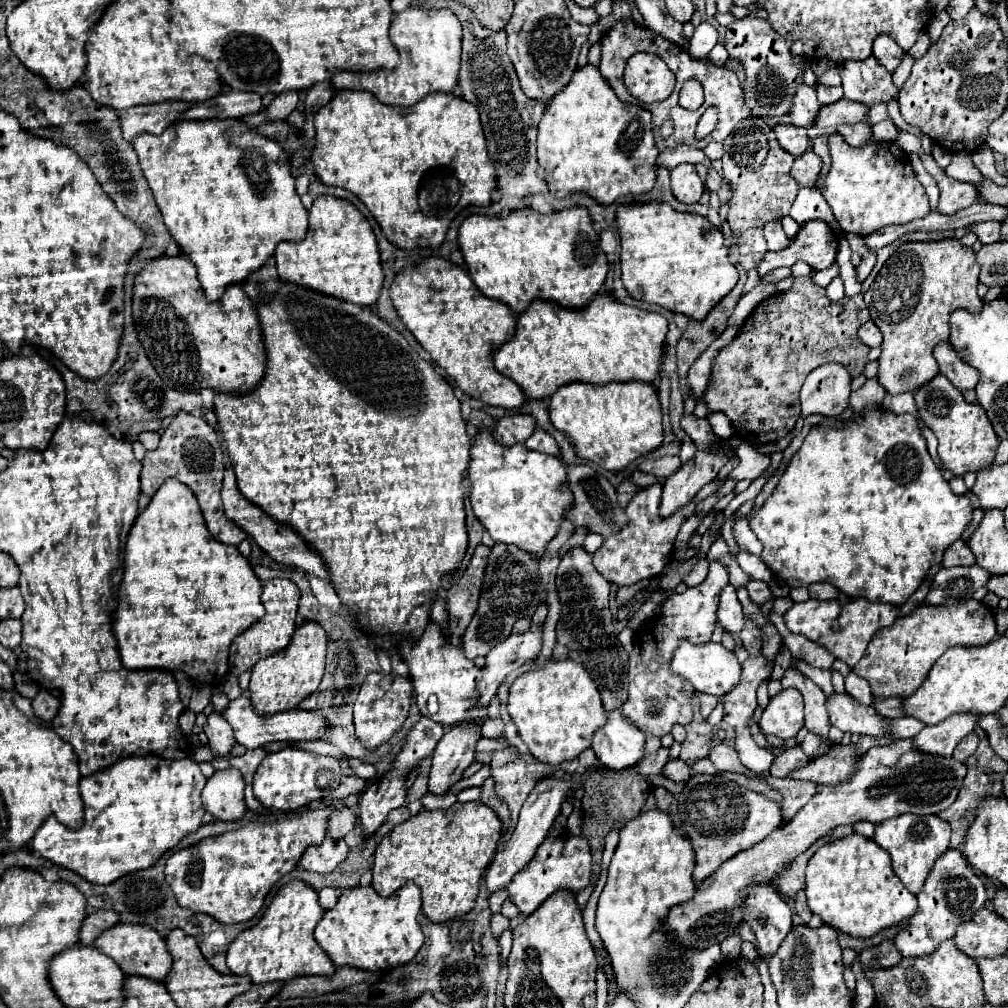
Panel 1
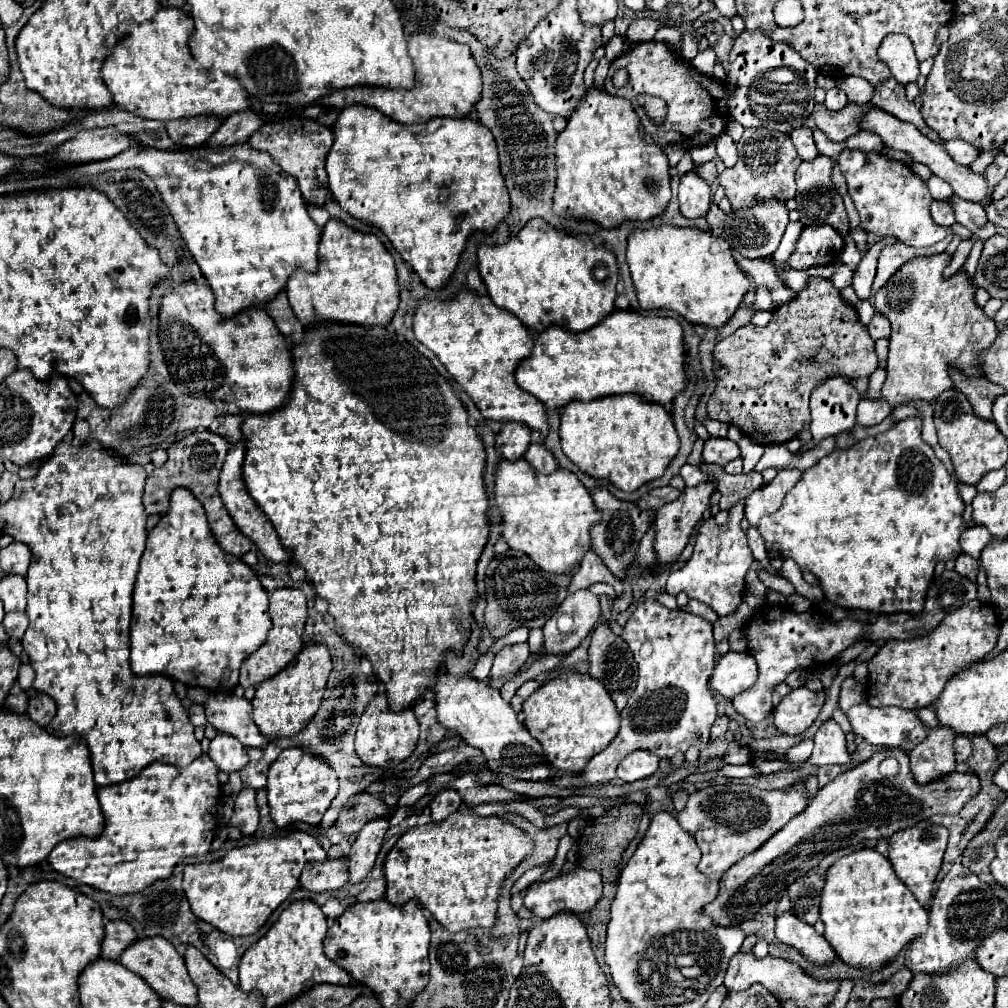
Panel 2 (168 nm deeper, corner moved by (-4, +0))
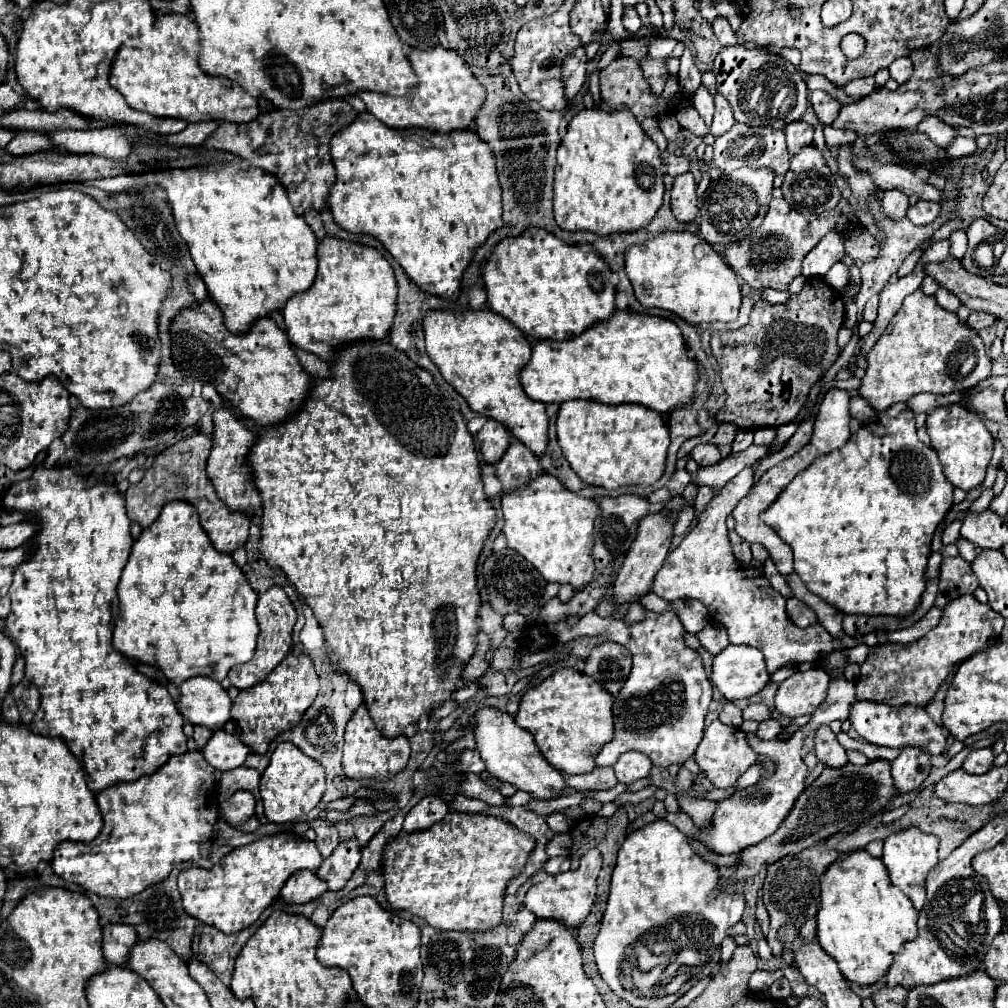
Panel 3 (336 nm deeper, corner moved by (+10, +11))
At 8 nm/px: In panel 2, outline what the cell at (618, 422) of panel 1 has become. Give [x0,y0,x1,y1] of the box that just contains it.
[560,395,680,491]

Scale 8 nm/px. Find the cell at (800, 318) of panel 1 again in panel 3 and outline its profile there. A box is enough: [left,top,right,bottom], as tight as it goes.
[712,278,846,430]

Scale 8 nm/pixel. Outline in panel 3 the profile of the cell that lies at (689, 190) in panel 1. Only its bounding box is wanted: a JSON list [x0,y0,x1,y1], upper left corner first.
[670,172,696,222]

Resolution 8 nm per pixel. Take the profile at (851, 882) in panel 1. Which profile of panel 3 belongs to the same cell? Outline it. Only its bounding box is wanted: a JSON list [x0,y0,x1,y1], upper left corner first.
[816,850,918,986]

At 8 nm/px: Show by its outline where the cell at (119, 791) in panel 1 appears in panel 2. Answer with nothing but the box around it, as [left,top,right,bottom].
[48,755,222,895]

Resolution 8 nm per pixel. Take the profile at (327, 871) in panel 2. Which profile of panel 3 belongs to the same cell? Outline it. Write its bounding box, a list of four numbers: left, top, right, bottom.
[280,870,326,904]

